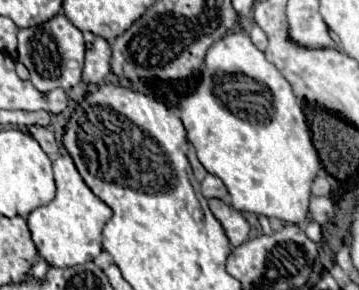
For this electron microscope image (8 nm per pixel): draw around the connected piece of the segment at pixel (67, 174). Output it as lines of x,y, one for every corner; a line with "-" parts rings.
69,154
57,156
53,160
53,172
57,196
49,204
33,210
27,218
27,226
31,230
31,240
35,242
39,256
45,258
49,266
73,268
77,264
95,260
101,254
101,230
113,212
89,190

